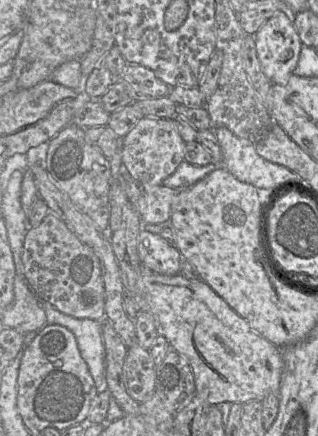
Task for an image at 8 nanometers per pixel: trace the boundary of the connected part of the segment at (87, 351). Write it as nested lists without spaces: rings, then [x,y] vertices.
[[[41,302],[47,323],[63,326],[75,336],[80,355],[89,369],[97,393],[108,390],[105,378],[105,349],[101,321],[74,318],[61,313],[48,302]]]

